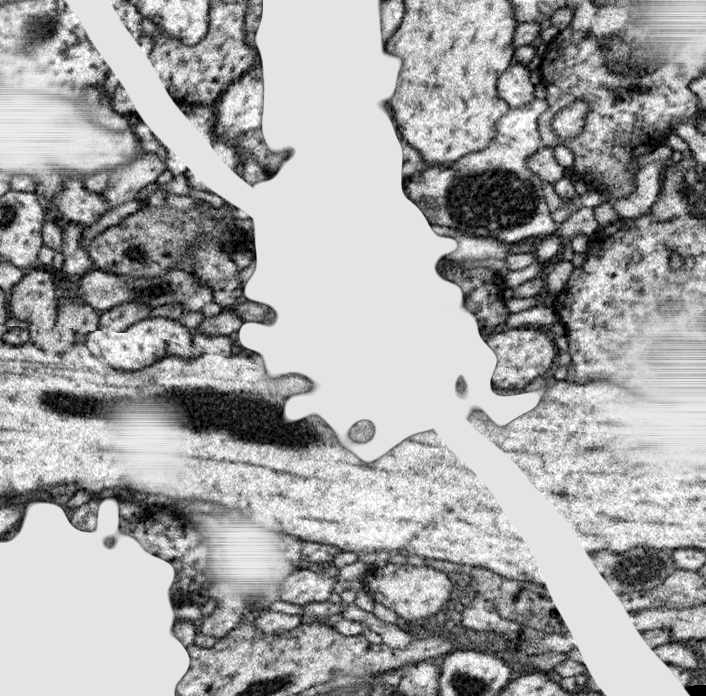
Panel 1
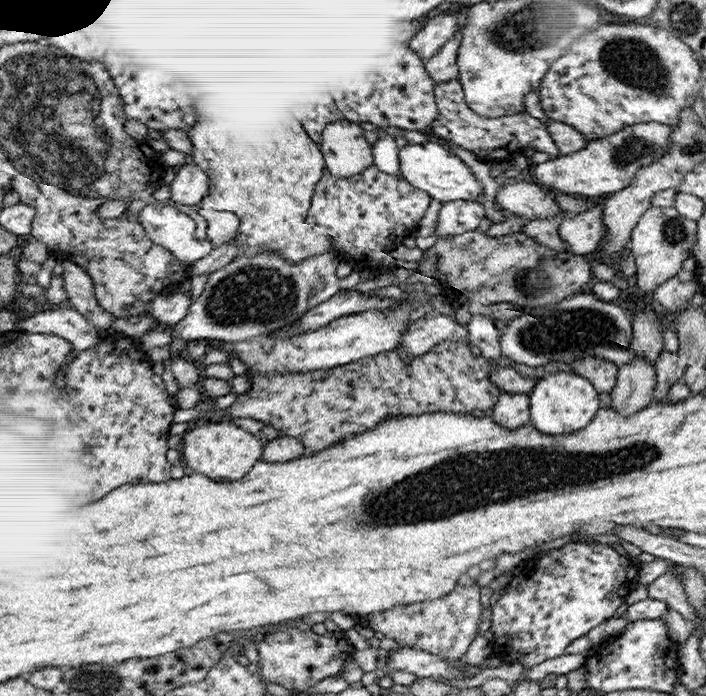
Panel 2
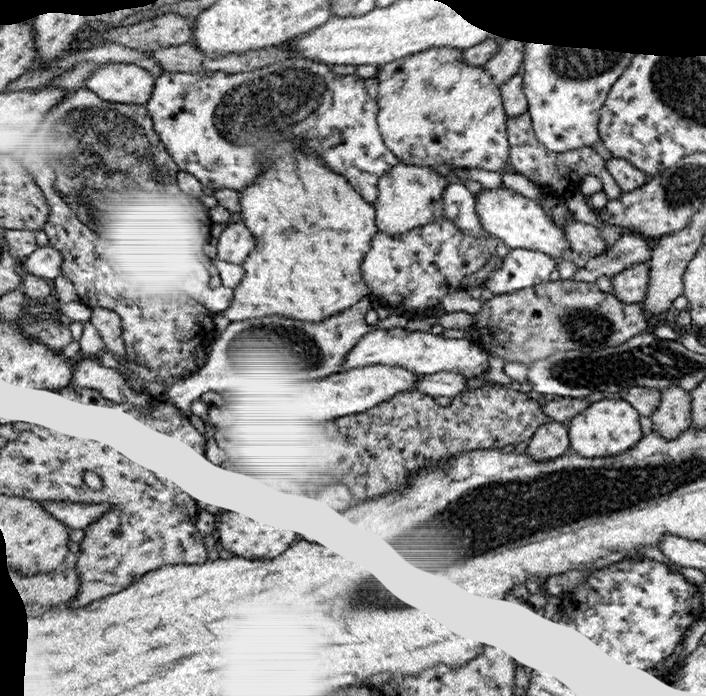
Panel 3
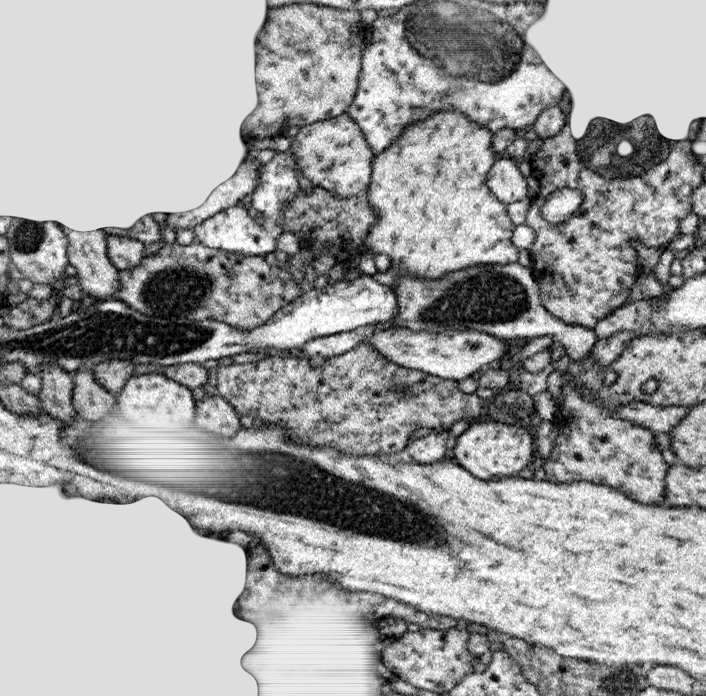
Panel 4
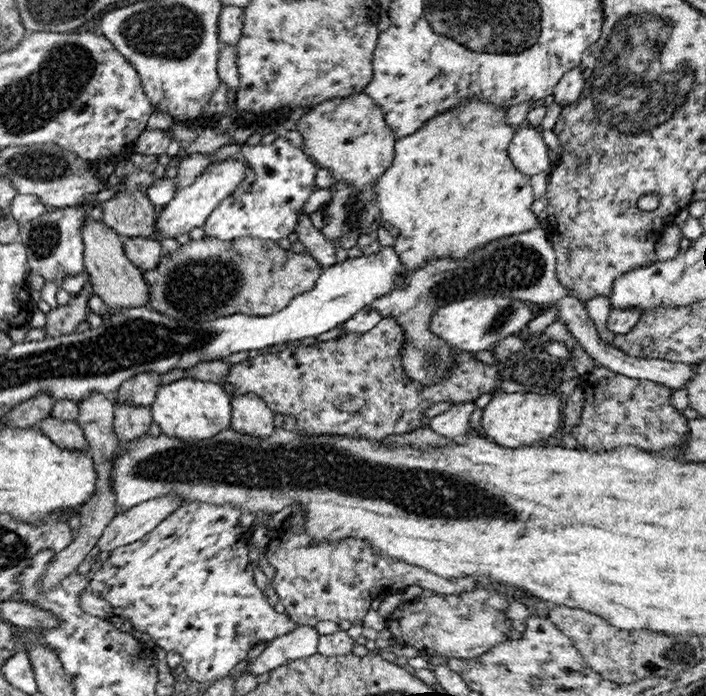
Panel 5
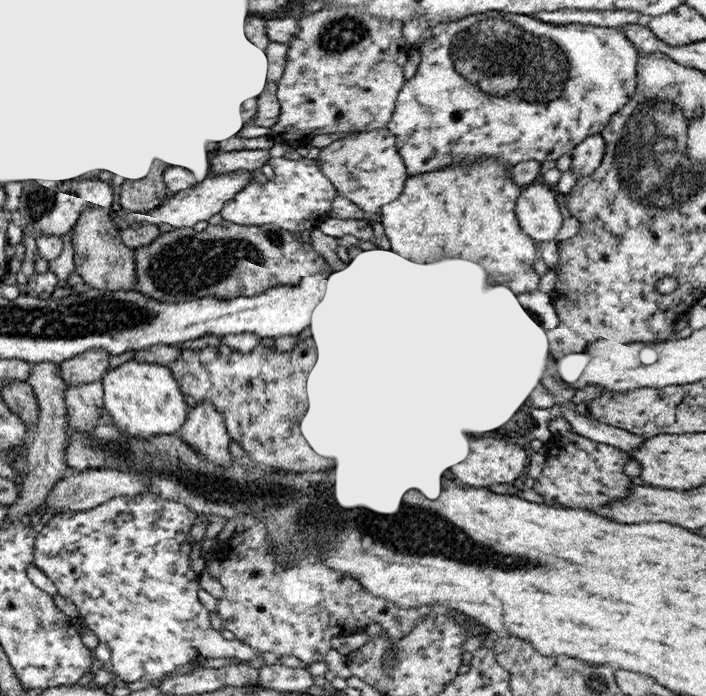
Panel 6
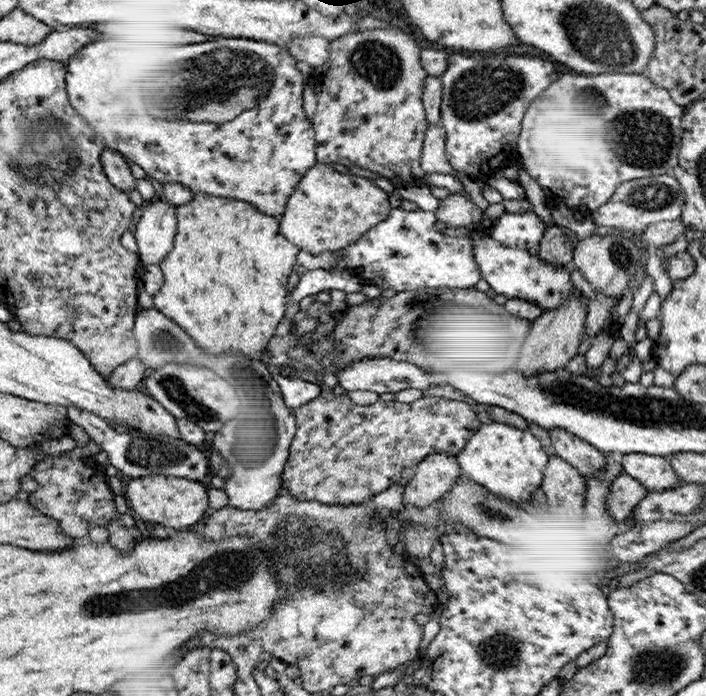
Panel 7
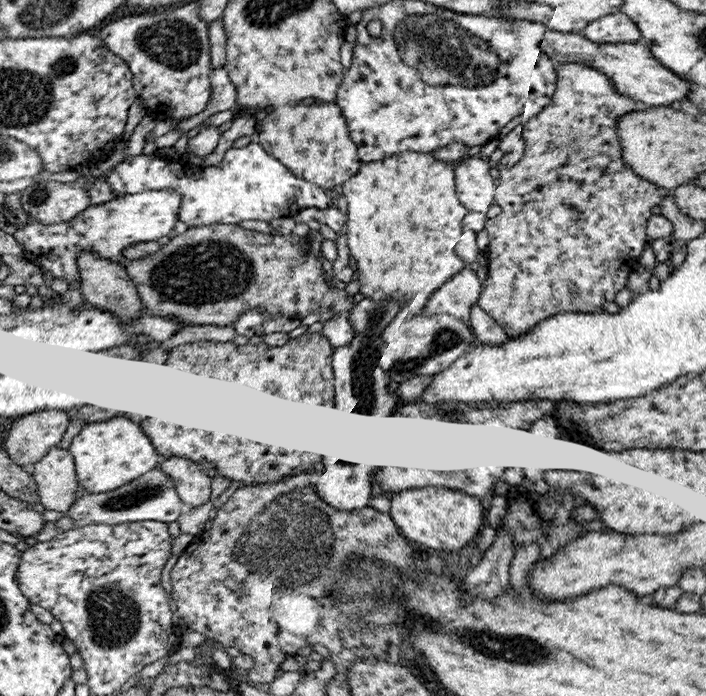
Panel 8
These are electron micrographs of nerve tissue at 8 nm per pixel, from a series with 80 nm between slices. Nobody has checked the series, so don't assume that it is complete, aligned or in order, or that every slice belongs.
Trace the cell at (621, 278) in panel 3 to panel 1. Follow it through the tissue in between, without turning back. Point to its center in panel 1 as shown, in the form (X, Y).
(75, 205)

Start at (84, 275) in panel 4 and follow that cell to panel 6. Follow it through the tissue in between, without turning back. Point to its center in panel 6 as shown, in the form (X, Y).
(97, 254)

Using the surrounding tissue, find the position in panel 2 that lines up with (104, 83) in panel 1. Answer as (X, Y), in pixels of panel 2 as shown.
(560, 118)

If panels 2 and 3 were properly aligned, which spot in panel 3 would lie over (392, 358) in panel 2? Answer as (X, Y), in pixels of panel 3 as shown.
(429, 399)

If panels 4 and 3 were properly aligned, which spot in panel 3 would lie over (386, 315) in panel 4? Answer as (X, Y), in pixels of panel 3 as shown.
(369, 359)

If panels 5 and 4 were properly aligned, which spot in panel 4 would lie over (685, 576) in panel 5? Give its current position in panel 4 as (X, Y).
(636, 609)

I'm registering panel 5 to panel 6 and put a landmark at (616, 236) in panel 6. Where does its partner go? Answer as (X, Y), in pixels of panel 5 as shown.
(597, 158)

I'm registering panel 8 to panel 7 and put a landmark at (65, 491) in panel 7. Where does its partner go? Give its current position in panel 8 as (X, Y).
(554, 518)

